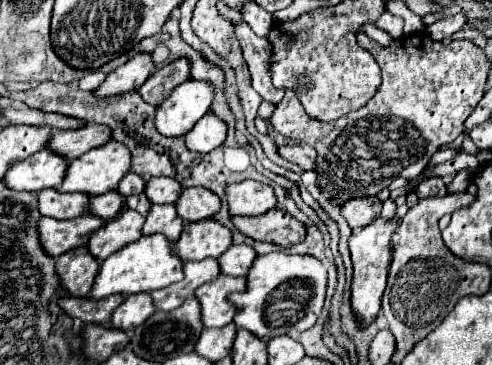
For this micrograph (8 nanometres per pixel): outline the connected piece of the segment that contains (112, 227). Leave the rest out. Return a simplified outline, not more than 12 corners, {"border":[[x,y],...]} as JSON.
{"border":[[121,210],[91,234],[89,254],[99,262],[141,238],[145,218]]}

